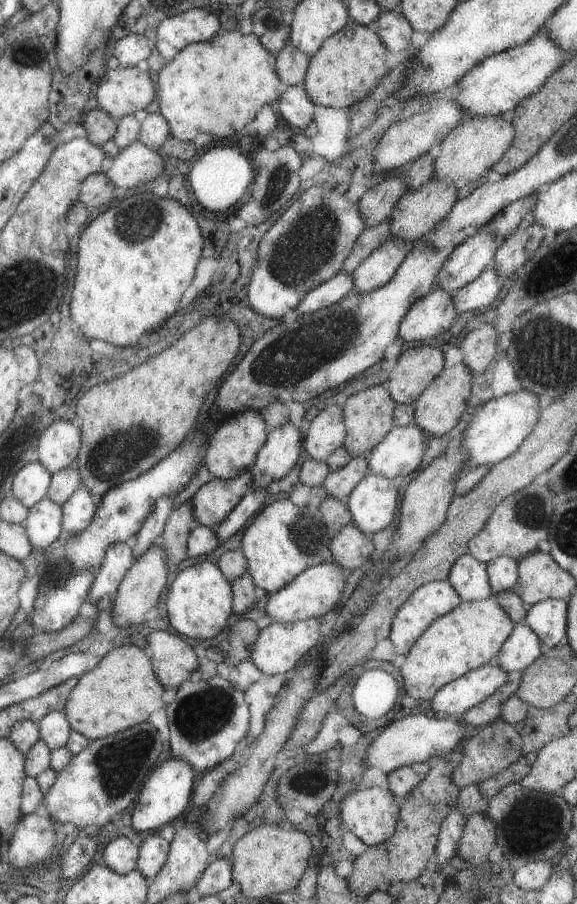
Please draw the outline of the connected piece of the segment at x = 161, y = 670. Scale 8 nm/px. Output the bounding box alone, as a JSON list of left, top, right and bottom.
[144,630,198,690]

